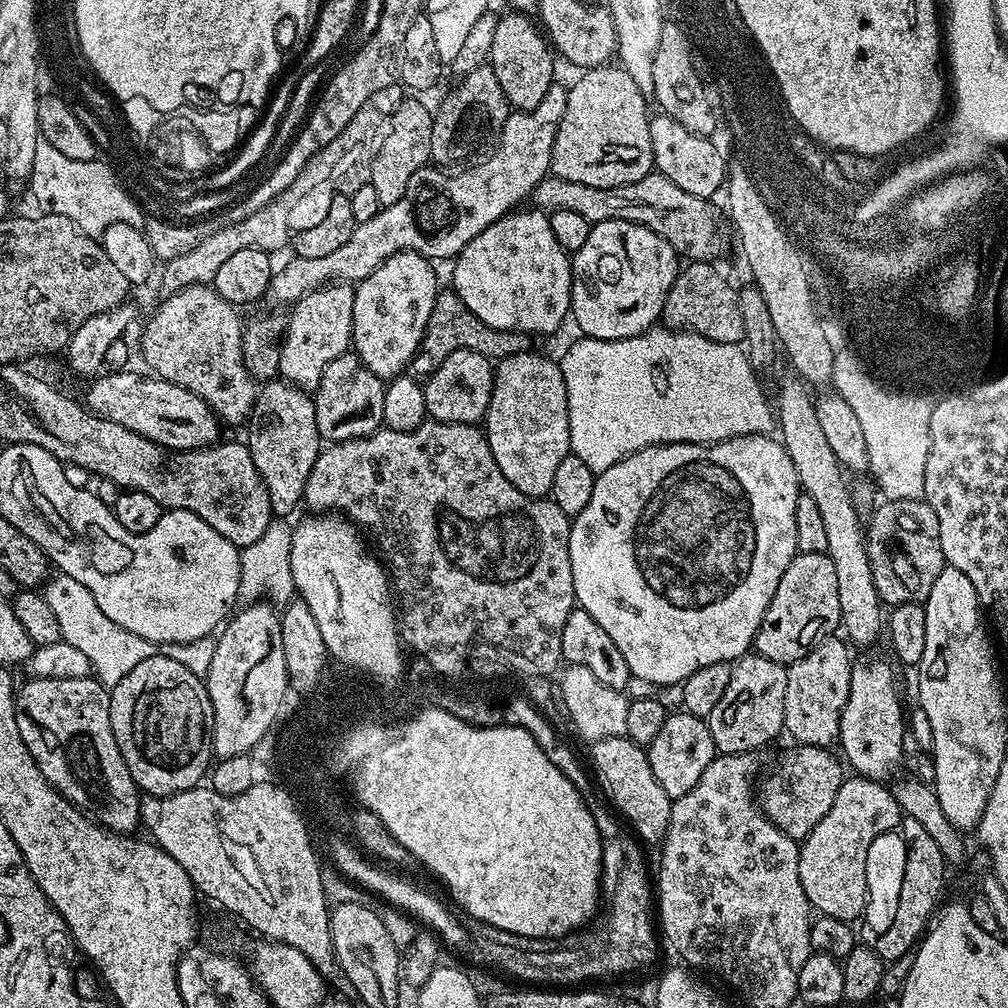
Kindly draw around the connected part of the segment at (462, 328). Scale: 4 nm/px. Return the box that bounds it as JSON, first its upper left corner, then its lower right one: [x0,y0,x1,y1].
[410,290,529,378]

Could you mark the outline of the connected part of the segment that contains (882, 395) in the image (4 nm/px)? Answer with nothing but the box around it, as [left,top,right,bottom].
[831,355,933,500]

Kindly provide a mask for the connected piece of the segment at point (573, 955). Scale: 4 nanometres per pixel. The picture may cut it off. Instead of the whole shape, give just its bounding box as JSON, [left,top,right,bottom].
[545,741,660,988]

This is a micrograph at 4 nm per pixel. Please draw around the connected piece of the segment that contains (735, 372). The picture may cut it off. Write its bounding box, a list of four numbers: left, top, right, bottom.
[559,326,774,473]

